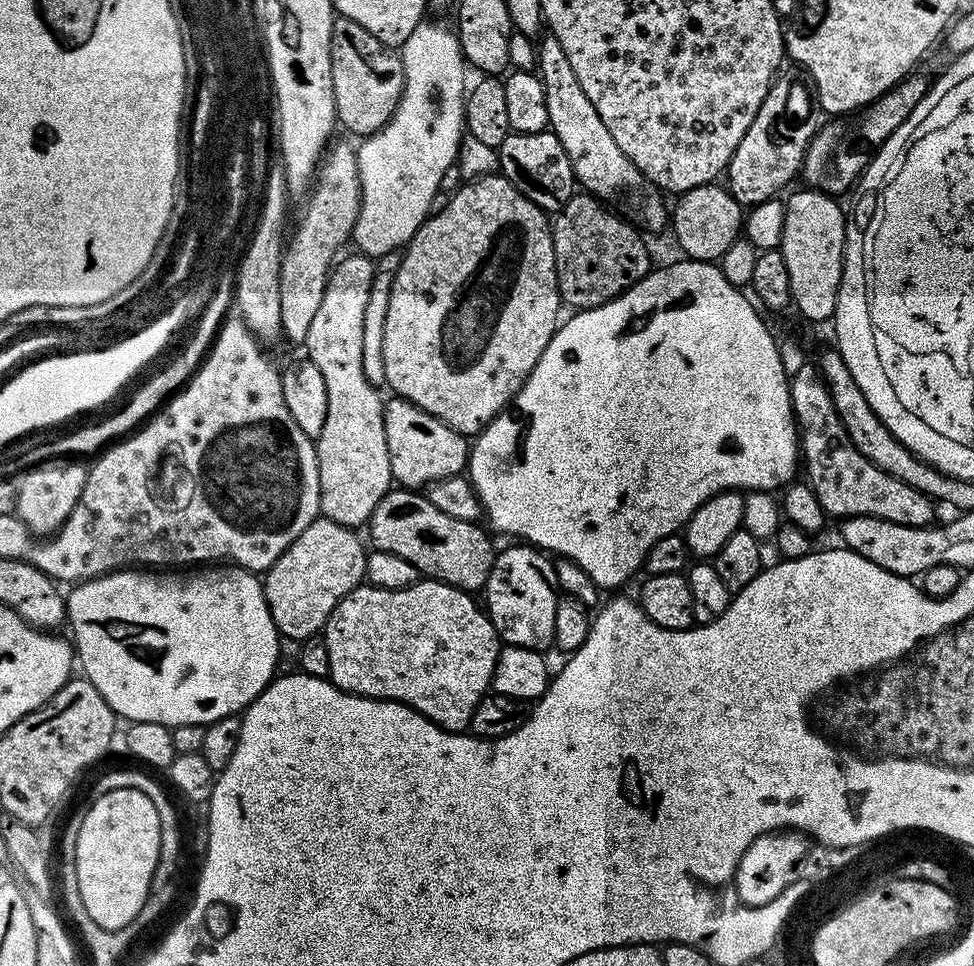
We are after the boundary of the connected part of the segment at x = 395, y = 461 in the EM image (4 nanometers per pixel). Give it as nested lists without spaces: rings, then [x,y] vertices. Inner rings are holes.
[[[391,399],[384,400],[384,425],[393,481],[399,487],[420,490],[436,480],[461,475],[468,466],[469,437],[455,432],[443,420],[426,414],[426,410],[414,406],[408,400]]]

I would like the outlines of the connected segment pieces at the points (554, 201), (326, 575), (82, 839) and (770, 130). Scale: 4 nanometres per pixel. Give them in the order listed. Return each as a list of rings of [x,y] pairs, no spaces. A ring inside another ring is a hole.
[[[551,130],[534,134],[513,132],[498,150],[498,168],[516,187],[518,194],[549,214],[560,212],[562,206],[566,206],[566,202],[570,202],[570,198],[578,192],[572,158],[567,156],[566,150]]]
[[[317,518],[263,573],[266,606],[281,636],[301,641],[317,635],[330,618],[334,606],[365,583],[366,544],[356,535],[353,529],[338,522]]]
[[[133,788],[110,790],[92,801],[93,804],[84,812],[82,828],[78,833],[78,892],[92,921],[108,932],[118,932],[127,929],[127,924],[131,925],[135,921],[148,897],[152,875],[160,857],[160,819],[158,810],[154,810],[154,802]]]
[[[783,78],[773,80],[766,98],[762,98],[762,106],[758,106],[758,114],[754,114],[754,122],[750,122],[750,130],[738,142],[738,150],[730,158],[726,169],[728,184],[727,192],[732,195],[732,199],[738,201],[741,206],[751,206],[758,202],[766,202],[781,195],[780,191],[791,182],[797,179],[798,173],[804,164],[804,155],[808,149],[808,143],[815,136],[818,121],[814,117],[808,116],[805,120],[791,120],[788,117],[788,107],[792,104],[792,84]]]

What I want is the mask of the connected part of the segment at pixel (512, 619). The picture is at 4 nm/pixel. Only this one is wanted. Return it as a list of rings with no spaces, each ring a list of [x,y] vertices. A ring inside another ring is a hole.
[[[516,547],[520,548],[497,551],[490,578],[482,589],[483,603],[504,644],[548,650],[553,647],[554,614],[558,610],[556,566],[543,551],[535,547]]]

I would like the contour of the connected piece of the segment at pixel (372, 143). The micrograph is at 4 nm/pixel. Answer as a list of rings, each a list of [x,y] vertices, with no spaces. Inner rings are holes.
[[[421,23],[402,45],[400,60],[404,63],[404,89],[392,119],[378,132],[361,139],[355,149],[360,175],[360,216],[351,239],[365,256],[379,258],[388,252],[403,249],[411,241],[433,211],[432,199],[440,192],[442,173],[457,163],[464,126],[464,68],[466,61],[460,51],[459,39],[451,27]]]

